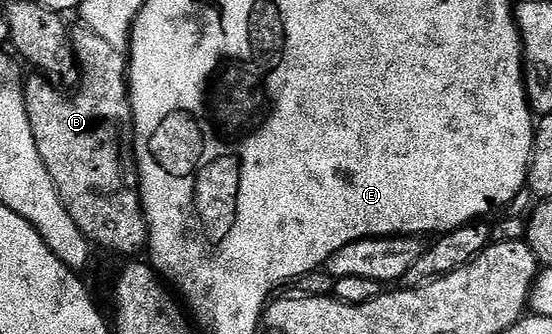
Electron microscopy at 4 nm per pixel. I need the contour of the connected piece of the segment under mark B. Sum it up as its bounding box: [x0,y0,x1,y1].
[25,27,147,255]

